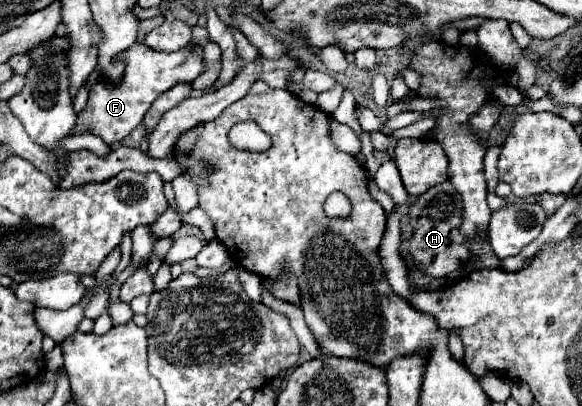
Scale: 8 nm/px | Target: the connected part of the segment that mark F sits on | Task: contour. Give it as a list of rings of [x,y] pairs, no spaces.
[[[135,42],[127,54],[123,54],[123,64],[127,70],[123,72],[123,82],[119,86],[107,86],[103,78],[99,78],[91,90],[85,108],[81,110],[75,130],[71,134],[97,134],[103,138],[105,144],[121,142],[125,136],[131,134],[133,128],[137,128],[145,116],[145,112],[151,108],[151,104],[171,86],[177,82],[193,82],[201,70],[203,70],[203,50],[201,46],[185,46],[177,52],[155,52],[149,50],[145,44]]]

